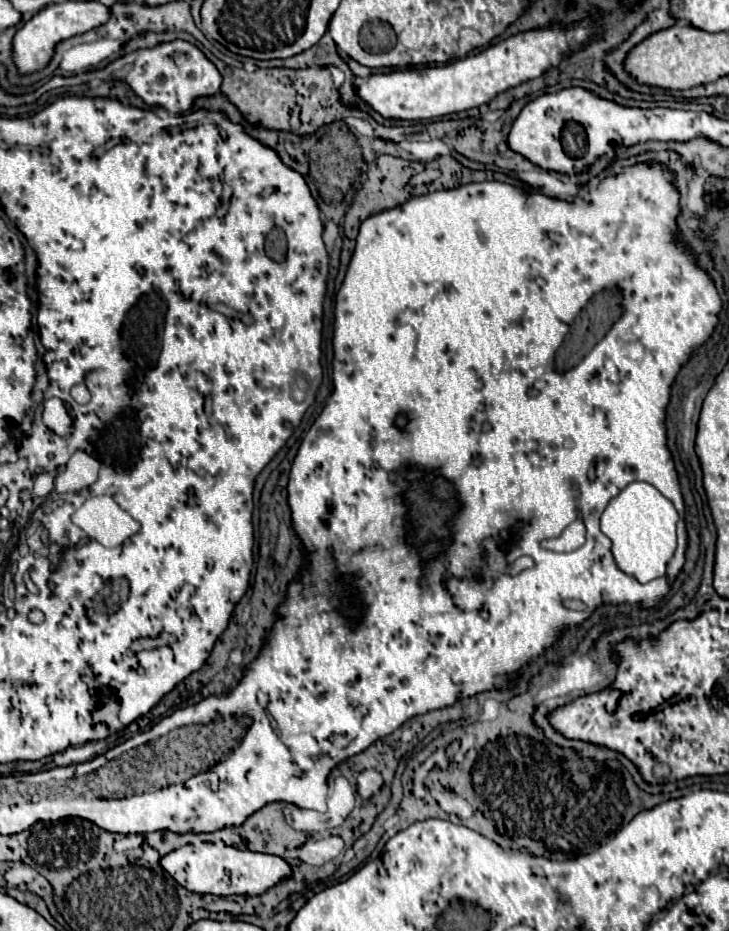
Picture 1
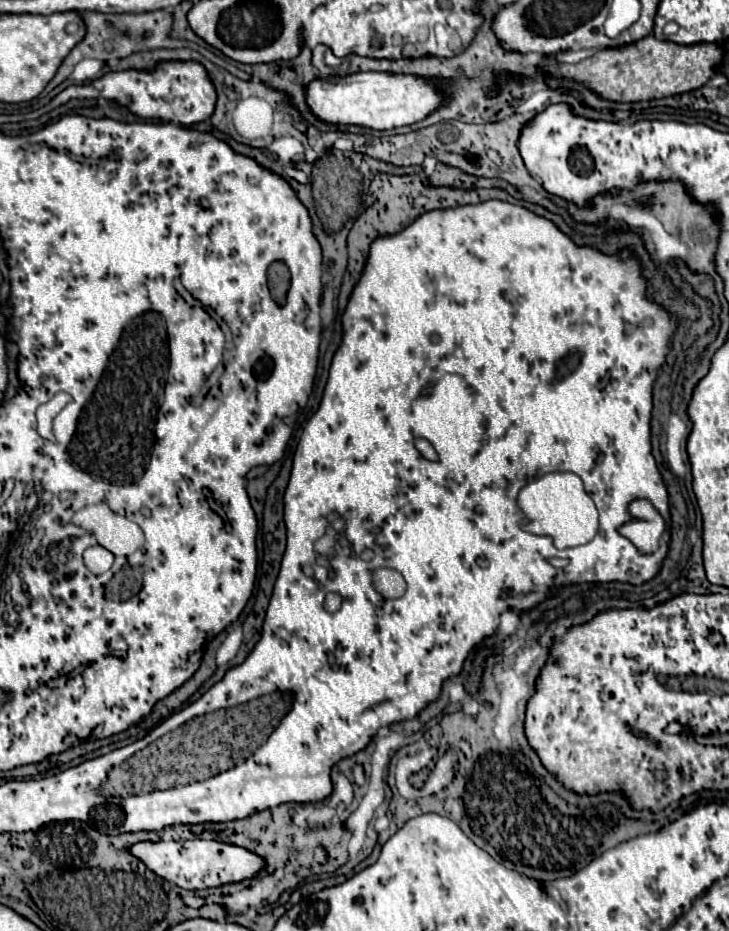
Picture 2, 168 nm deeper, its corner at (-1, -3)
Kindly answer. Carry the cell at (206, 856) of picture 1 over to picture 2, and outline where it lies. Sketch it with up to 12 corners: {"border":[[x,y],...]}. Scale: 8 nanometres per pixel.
{"border":[[216,840],[138,842],[154,874],[184,890],[256,878],[258,854]]}

